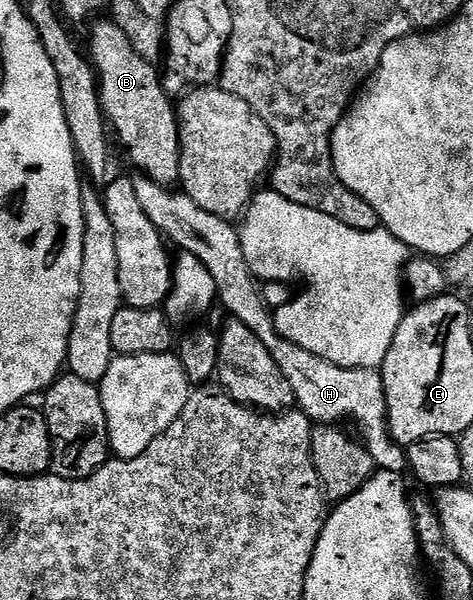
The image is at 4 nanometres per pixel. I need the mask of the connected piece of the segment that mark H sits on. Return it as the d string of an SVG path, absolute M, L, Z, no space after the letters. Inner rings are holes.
M139 176L134 181L137 199L162 237L172 247L180 246L180 251L197 256L197 260L209 268L213 284L217 284L218 305L223 305L231 318L241 320L241 324L245 324L245 328L249 328L257 335L257 340L269 348L269 356L277 360L281 376L285 376L285 380L289 380L289 388L293 388L295 406L301 413L315 424L343 424L346 418L356 418L363 429L362 437L376 467L394 474L403 474L407 470L407 451L392 440L387 428L387 401L382 373L378 369L341 368L285 340L285 336L275 330L272 307L267 307L259 291L260 283L245 260L239 230L231 227L234 225L228 219L213 216L213 212L205 212L205 208L197 208L197 204L193 204L187 194L162 186L151 178Z

